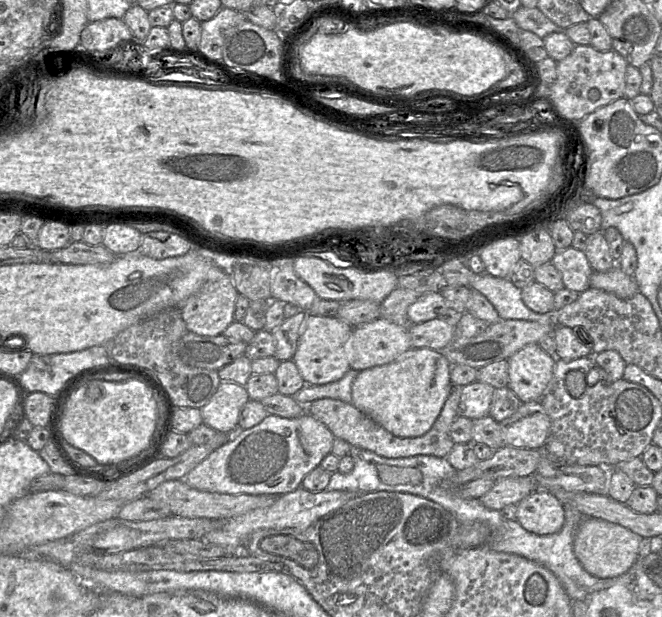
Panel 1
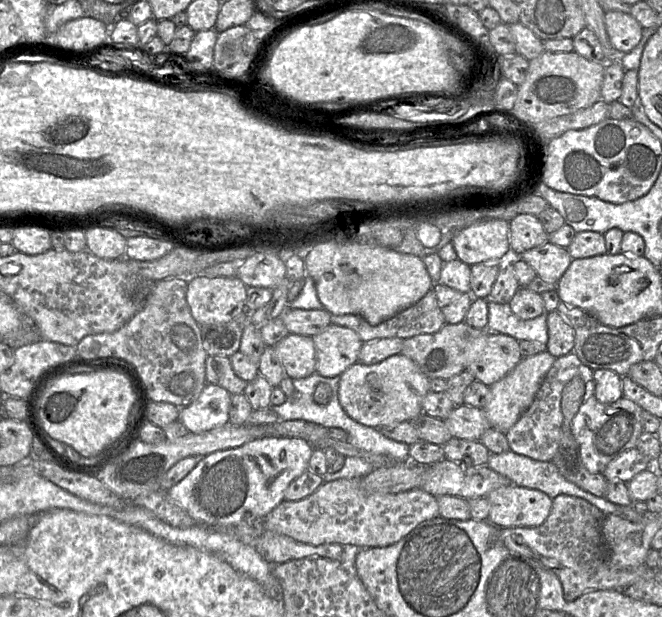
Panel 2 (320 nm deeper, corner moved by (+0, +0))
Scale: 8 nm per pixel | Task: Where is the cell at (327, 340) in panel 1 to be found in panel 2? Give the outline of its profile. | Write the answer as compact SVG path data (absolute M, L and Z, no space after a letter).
M289 334L274 347L285 375L289 378L305 378L316 372L313 337Z

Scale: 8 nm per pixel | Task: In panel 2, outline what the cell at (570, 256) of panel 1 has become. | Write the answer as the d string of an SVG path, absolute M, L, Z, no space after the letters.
M546 242L519 255L536 274L548 282L557 283L571 264L572 257L566 248Z

